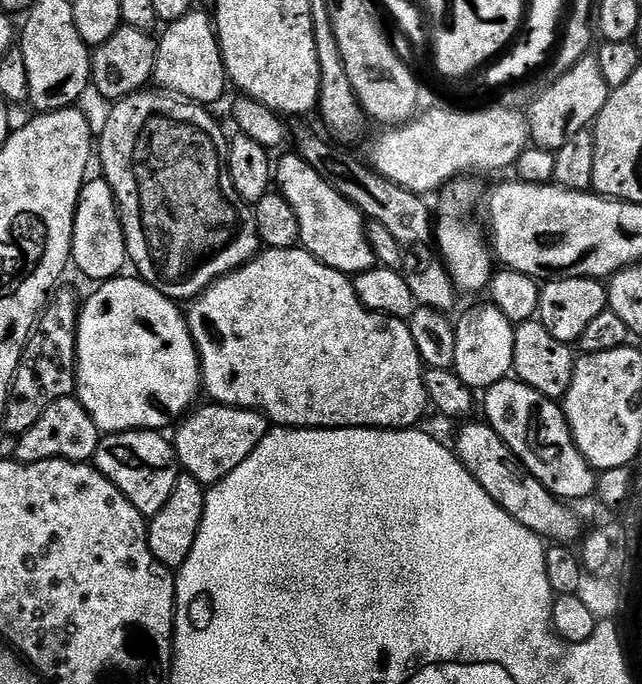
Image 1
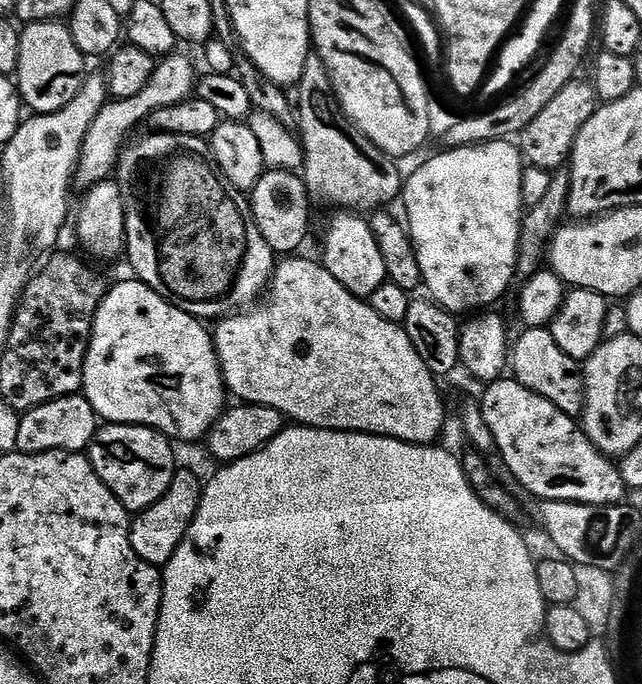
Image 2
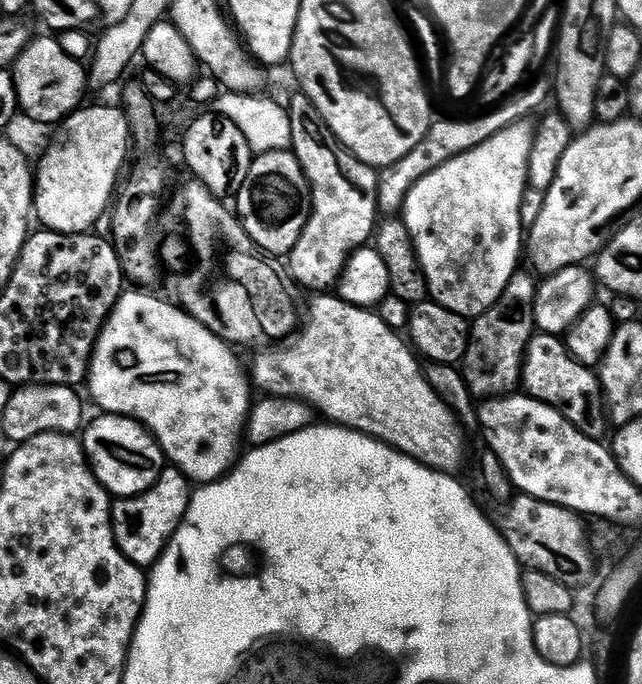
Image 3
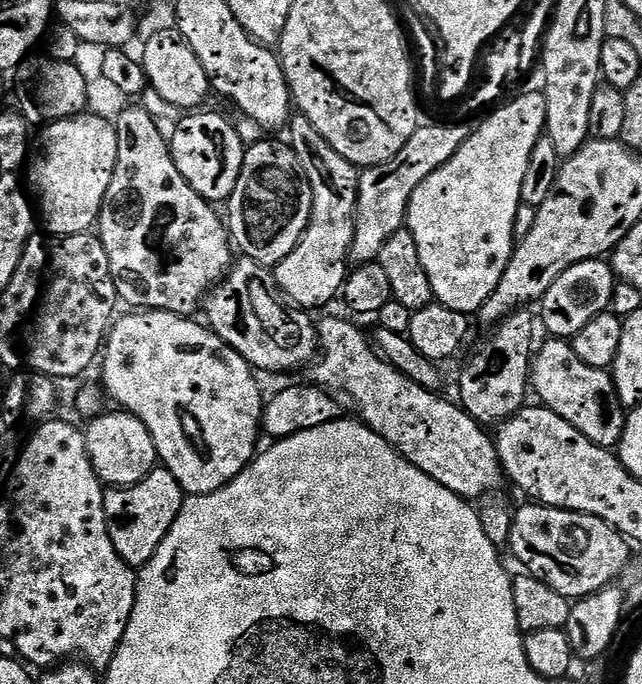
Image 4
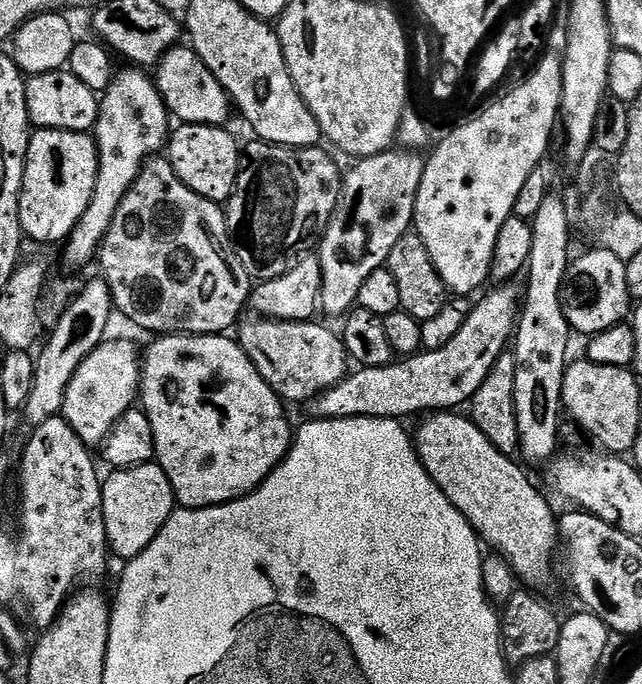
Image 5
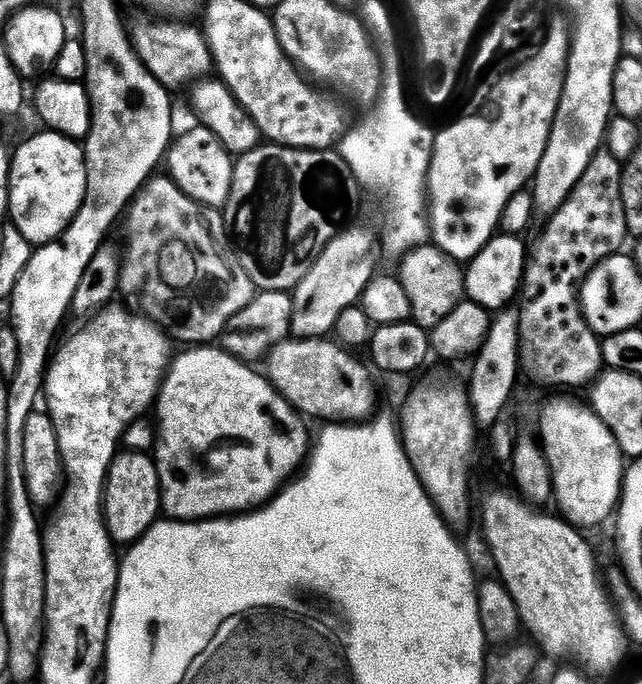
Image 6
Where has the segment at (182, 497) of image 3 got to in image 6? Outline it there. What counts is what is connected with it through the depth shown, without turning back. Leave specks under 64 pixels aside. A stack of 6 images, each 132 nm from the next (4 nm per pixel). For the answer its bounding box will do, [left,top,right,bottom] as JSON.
[104,451,161,546]

